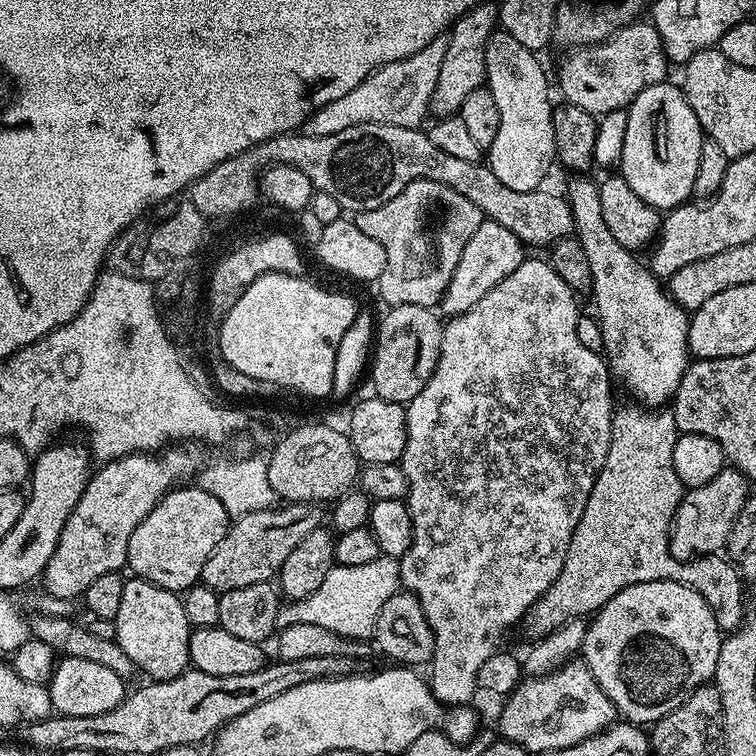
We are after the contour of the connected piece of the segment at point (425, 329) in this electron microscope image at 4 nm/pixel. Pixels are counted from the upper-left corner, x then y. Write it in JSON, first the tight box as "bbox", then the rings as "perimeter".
{"bbox":[370,304,444,406],"perimeter":[[[397,304],[387,311],[384,317],[379,317],[375,329],[374,351],[370,356],[371,391],[386,402],[406,406],[422,390],[422,386],[426,386],[438,366],[444,324],[433,309],[422,306]]]}

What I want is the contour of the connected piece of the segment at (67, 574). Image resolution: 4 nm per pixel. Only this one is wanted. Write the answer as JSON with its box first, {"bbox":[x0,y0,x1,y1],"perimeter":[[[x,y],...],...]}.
{"bbox":[42,442,205,601],"perimeter":[[[176,442],[163,449],[159,454],[137,454],[123,456],[117,460],[107,461],[103,466],[93,471],[82,498],[78,498],[78,506],[70,514],[62,534],[58,538],[58,546],[44,568],[42,584],[48,587],[47,595],[58,600],[75,601],[83,597],[86,586],[102,578],[102,574],[120,572],[128,563],[128,547],[130,534],[134,534],[134,526],[154,510],[164,493],[173,487],[175,480],[184,480],[187,476],[195,477],[198,469],[205,463],[200,453],[201,445],[196,442]]]}

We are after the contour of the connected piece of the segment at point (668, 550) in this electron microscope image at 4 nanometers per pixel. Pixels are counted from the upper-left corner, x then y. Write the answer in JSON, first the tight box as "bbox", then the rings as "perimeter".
{"bbox":[522,402,745,638],"perimeter":[[[636,402],[627,403],[622,405],[621,408],[619,405],[613,411],[610,450],[606,454],[606,462],[594,482],[594,490],[590,490],[590,498],[586,502],[586,510],[582,510],[582,518],[578,518],[578,526],[570,538],[570,546],[566,550],[566,562],[562,562],[560,577],[553,582],[550,590],[546,590],[546,594],[542,594],[542,598],[538,598],[538,602],[534,602],[531,610],[524,615],[522,628],[525,628],[532,635],[532,638],[549,636],[555,628],[561,628],[562,625],[569,624],[572,620],[584,620],[591,617],[599,612],[602,606],[606,606],[606,602],[610,602],[610,598],[614,598],[614,594],[618,594],[618,590],[626,590],[626,586],[634,586],[638,582],[654,582],[655,580],[673,580],[679,584],[688,584],[698,594],[702,594],[702,598],[706,598],[706,602],[714,610],[714,618],[718,622],[718,626],[725,633],[731,634],[745,623],[744,580],[740,577],[739,570],[736,569],[739,567],[731,559],[725,558],[720,554],[713,554],[696,556],[693,560],[679,560],[677,556],[672,555],[672,545],[670,543],[672,538],[672,519],[676,517],[676,511],[680,503],[684,501],[684,493],[686,491],[686,485],[680,481],[678,474],[674,470],[674,446],[676,445],[676,437],[678,435],[674,414],[670,410],[657,410],[655,407],[641,406]]]}

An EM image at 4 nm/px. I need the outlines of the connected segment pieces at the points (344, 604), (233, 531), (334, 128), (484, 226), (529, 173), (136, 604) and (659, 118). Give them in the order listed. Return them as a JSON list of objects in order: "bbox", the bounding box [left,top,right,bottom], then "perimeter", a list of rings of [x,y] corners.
[{"bbox":[279,555,401,641],"perimeter":[[[380,555],[374,562],[366,562],[366,566],[336,564],[310,598],[281,607],[279,623],[313,624],[334,630],[334,634],[347,636],[349,640],[367,641],[375,633],[382,606],[401,588],[399,559]]]},{"bbox":[198,502,326,593],"perimeter":[[[284,502],[235,517],[228,525],[227,534],[221,538],[218,546],[214,546],[214,554],[204,559],[198,574],[199,583],[219,593],[238,590],[241,586],[269,583],[279,573],[290,550],[294,550],[294,546],[298,546],[298,542],[302,542],[310,530],[321,527],[323,520],[320,519],[323,516],[325,519],[326,512],[321,505]]]},{"bbox":[302,39,447,136],"perimeter":[[[447,39],[431,40],[418,54],[410,54],[410,58],[402,58],[398,62],[383,64],[376,68],[354,90],[342,94],[335,102],[330,102],[313,112],[302,125],[307,136],[325,136],[338,134],[338,130],[346,130],[346,126],[359,124],[389,124],[390,126],[406,126],[420,128],[422,122],[416,116],[408,116],[408,100],[412,104],[431,101],[434,86],[438,82],[438,72],[442,58],[446,58]]]},{"bbox":[439,219,526,318],"perimeter":[[[484,219],[478,230],[474,230],[470,242],[466,242],[466,250],[462,250],[458,266],[454,266],[450,286],[439,302],[439,311],[451,318],[470,310],[470,306],[474,306],[474,302],[479,302],[481,298],[486,298],[486,294],[490,294],[490,290],[494,290],[494,286],[498,286],[498,282],[506,278],[506,274],[514,274],[514,270],[518,270],[518,266],[526,258],[524,251],[525,245],[513,232],[506,230],[506,226]]]},{"bbox":[486,94,556,191],"perimeter":[[[552,94],[528,96],[528,112],[502,112],[499,114],[497,137],[491,143],[486,156],[491,171],[502,184],[515,191],[537,191],[543,184],[552,164],[556,162],[554,142]]]},{"bbox":[115,578,192,681],"perimeter":[[[139,578],[125,579],[122,590],[122,606],[115,618],[116,641],[118,646],[130,658],[130,662],[141,672],[145,672],[149,681],[173,680],[189,671],[190,668],[190,638],[192,624],[186,618],[183,599],[173,589],[154,586],[154,582]]]},{"bbox":[618,82,706,210],"perimeter":[[[671,82],[650,86],[642,90],[642,94],[638,94],[634,102],[628,105],[626,115],[628,121],[622,125],[626,142],[622,145],[622,158],[618,165],[619,175],[623,176],[626,186],[630,186],[630,190],[634,190],[634,194],[638,194],[642,202],[657,210],[667,210],[689,203],[706,137],[700,129],[694,110],[690,110],[690,102],[684,97],[683,91],[677,85],[675,88]]]}]

